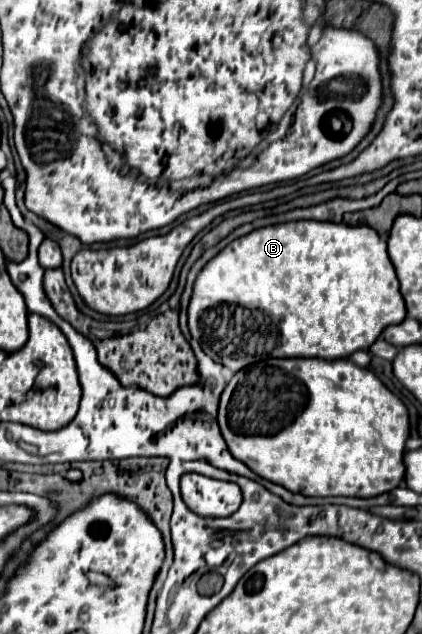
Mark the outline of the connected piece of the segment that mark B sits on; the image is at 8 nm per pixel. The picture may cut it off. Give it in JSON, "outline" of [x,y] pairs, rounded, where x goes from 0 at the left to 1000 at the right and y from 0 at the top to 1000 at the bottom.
{"outline":[[[687,349],[687,352],[659,352],[602,361],[588,371],[573,371],[555,377],[545,386],[536,386],[512,405],[502,405],[479,427],[464,437],[460,459],[445,481],[445,519],[455,532],[479,544],[479,550],[517,573],[536,576],[555,588],[569,585],[583,576],[597,576],[616,566],[635,563],[763,563],[763,566],[820,566],[848,550],[872,550],[891,532],[900,532],[905,519],[929,509],[948,509],[962,500],[957,472],[948,465],[948,450],[929,421],[929,412],[915,399],[915,380],[882,364],[882,358],[834,358],[820,352],[777,352],[777,349]]]}

